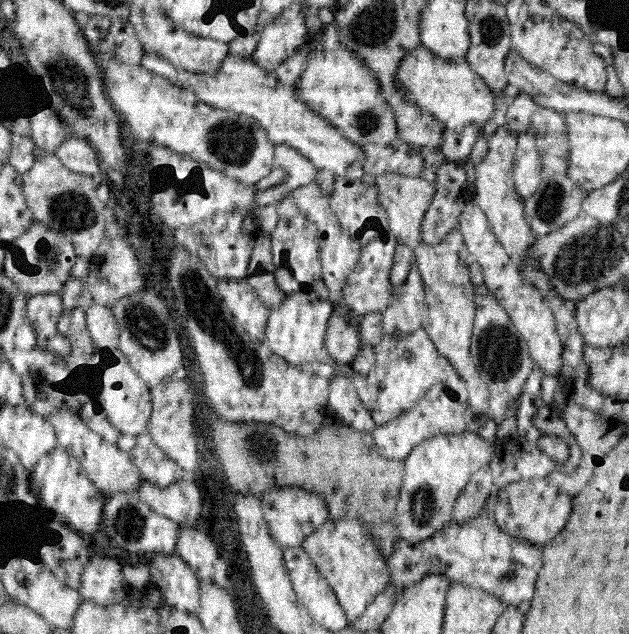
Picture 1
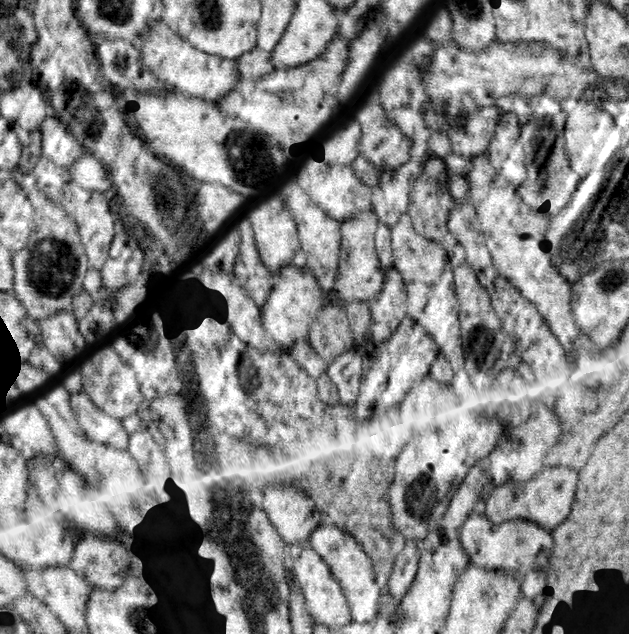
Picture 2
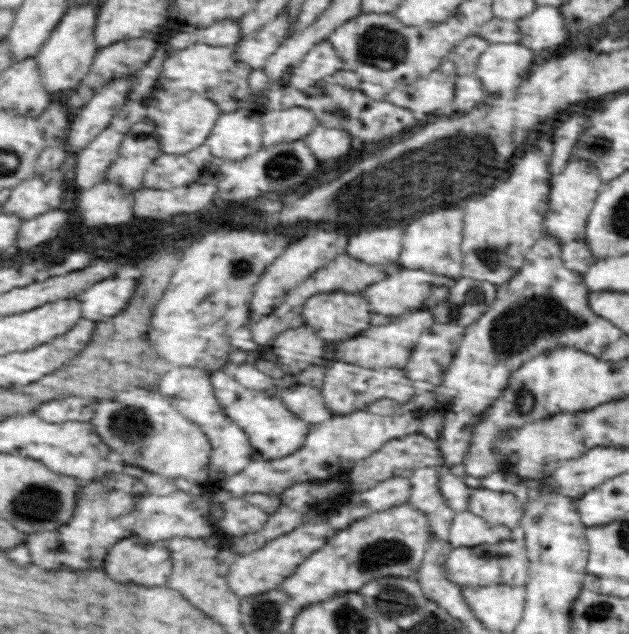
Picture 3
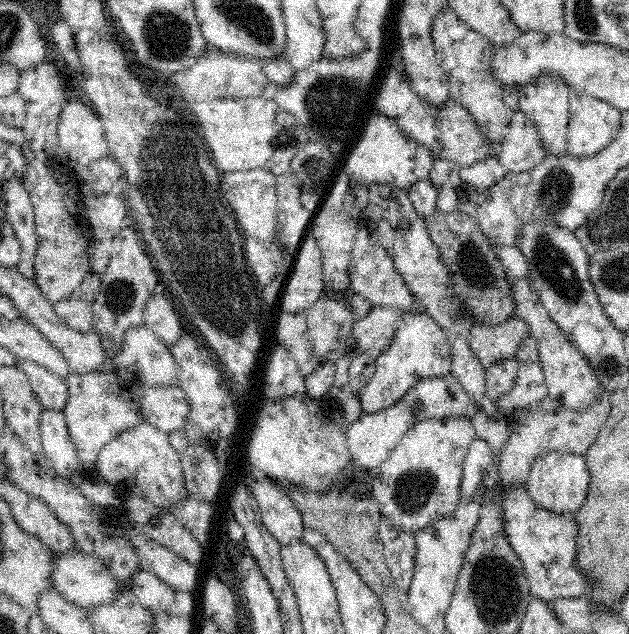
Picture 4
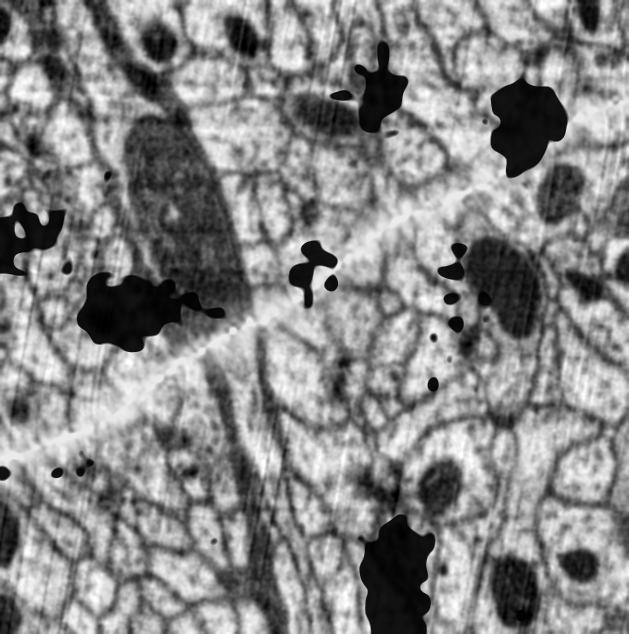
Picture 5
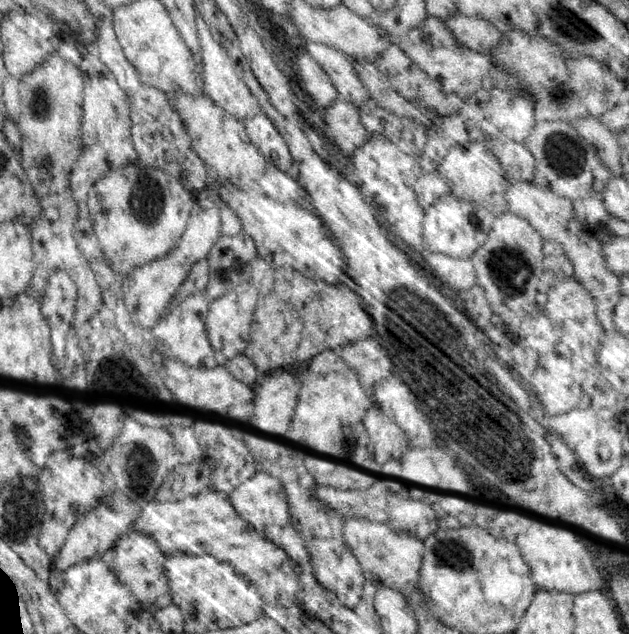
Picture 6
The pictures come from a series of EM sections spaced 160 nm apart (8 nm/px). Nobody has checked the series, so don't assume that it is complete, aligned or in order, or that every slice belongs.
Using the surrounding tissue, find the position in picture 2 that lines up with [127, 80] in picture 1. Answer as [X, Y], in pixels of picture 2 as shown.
[133, 95]

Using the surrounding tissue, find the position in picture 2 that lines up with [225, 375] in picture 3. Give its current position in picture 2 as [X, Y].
[361, 401]

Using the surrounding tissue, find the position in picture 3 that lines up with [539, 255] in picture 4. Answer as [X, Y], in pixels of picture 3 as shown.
[374, 548]

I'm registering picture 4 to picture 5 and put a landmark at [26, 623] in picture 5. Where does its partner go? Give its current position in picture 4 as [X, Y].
[30, 630]

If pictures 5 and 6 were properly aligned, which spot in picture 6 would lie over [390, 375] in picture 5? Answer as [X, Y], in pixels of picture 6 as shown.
[227, 290]

